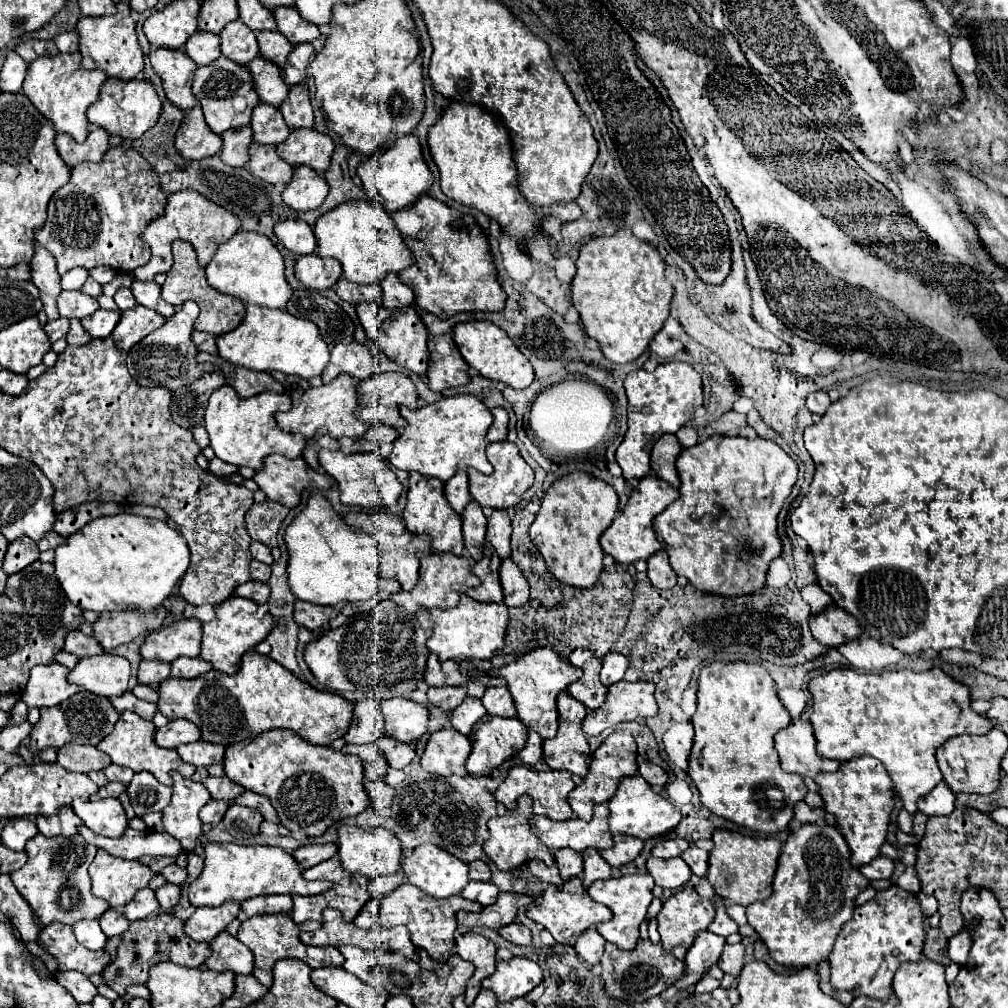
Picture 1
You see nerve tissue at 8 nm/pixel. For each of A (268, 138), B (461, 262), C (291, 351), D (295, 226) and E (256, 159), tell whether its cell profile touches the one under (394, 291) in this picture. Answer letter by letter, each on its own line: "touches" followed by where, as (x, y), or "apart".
A: apart
B: touches (408, 286)
C: apart
D: apart
E: apart

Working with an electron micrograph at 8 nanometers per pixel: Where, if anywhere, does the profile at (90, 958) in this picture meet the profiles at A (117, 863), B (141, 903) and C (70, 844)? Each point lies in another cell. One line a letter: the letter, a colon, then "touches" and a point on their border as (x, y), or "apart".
A: apart
B: apart
C: touches (60, 922)

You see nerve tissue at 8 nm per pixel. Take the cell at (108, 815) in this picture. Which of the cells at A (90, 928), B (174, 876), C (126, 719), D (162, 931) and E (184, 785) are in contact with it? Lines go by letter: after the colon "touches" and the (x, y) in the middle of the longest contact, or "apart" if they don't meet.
A: apart
B: apart
C: apart
D: apart
E: apart

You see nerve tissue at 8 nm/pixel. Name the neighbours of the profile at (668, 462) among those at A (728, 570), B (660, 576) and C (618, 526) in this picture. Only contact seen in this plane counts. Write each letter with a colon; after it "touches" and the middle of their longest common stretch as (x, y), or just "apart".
A: touches (677, 470)
B: apart
C: touches (665, 480)

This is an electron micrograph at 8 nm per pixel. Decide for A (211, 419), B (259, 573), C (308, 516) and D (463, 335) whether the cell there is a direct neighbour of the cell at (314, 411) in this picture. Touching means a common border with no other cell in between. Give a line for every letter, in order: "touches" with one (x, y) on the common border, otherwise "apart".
A: touches (282, 429)
B: apart
C: apart
D: apart

